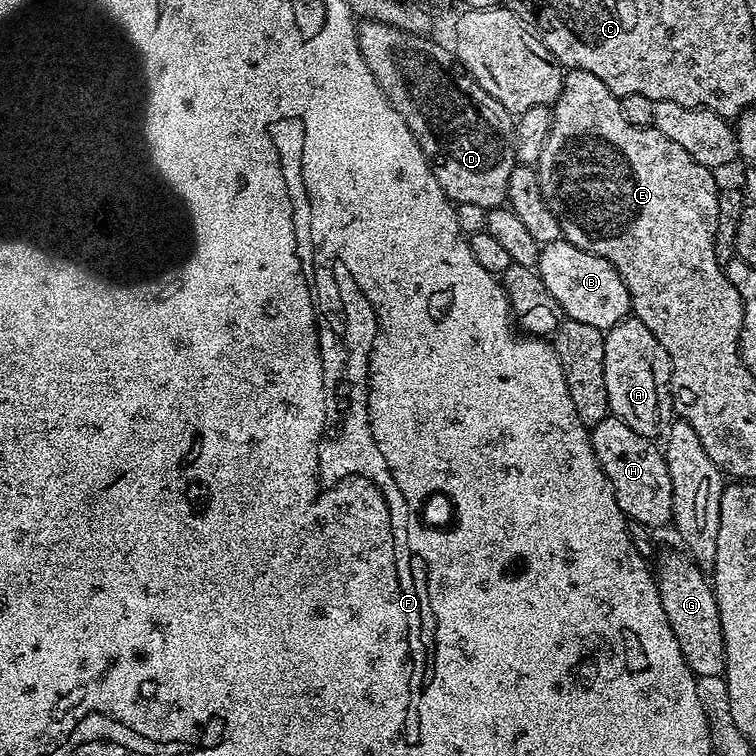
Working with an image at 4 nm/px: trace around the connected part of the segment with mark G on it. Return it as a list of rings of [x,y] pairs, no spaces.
[[[664,552],[655,557],[654,575],[658,594],[662,598],[662,610],[666,610],[666,618],[674,630],[674,638],[678,638],[678,646],[682,650],[682,658],[690,666],[696,677],[723,677],[726,650],[722,638],[722,618],[718,614],[716,589],[710,583],[705,569],[692,561],[691,556],[680,552]]]

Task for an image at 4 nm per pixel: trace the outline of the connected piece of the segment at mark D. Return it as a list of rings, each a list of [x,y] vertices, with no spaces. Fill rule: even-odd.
[[[366,20],[359,25],[356,33],[356,41],[358,42],[360,53],[366,62],[366,66],[370,68],[370,74],[378,82],[378,86],[382,90],[384,97],[390,102],[390,106],[394,106],[394,110],[402,116],[402,122],[410,128],[410,134],[414,136],[418,142],[418,146],[428,158],[428,165],[432,167],[434,178],[438,178],[438,186],[442,186],[442,190],[448,195],[449,200],[455,202],[457,205],[473,203],[487,210],[501,207],[508,198],[508,183],[510,182],[510,174],[514,167],[514,152],[512,149],[514,144],[514,120],[510,113],[504,109],[502,102],[490,98],[490,94],[486,94],[486,90],[482,90],[482,86],[478,86],[475,80],[457,63],[453,53],[449,49],[447,52],[440,44],[431,44],[431,39],[423,36],[415,36],[409,32],[403,32],[394,26],[386,26],[382,22]]]

